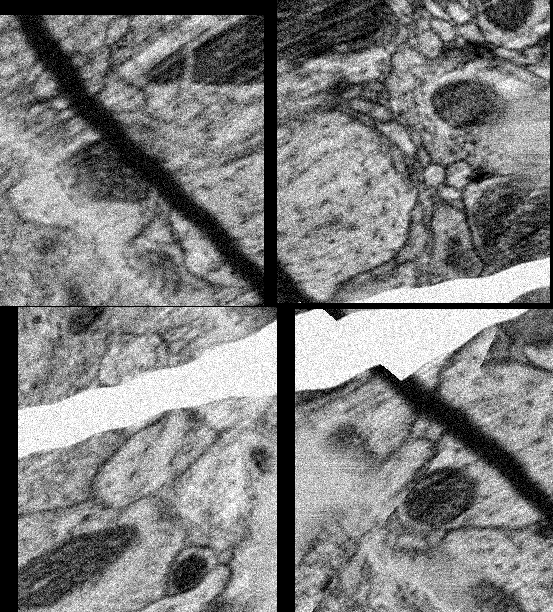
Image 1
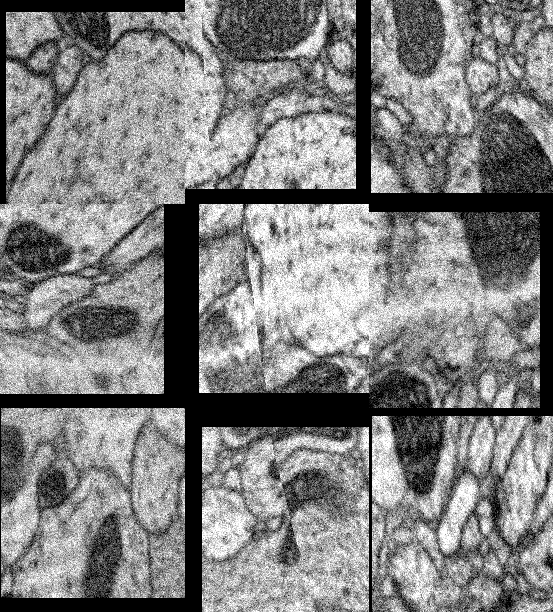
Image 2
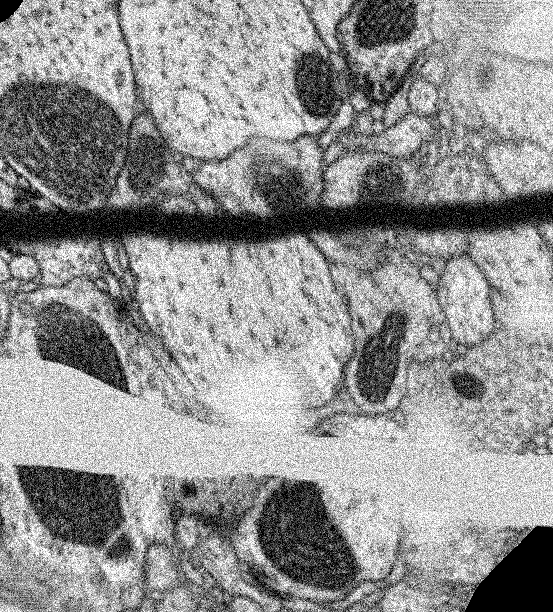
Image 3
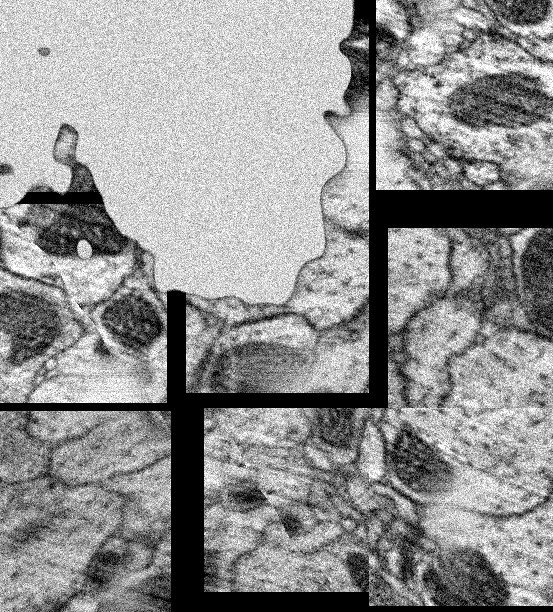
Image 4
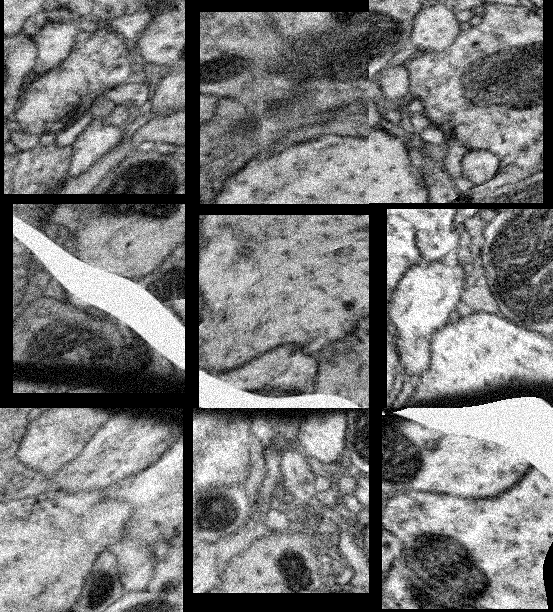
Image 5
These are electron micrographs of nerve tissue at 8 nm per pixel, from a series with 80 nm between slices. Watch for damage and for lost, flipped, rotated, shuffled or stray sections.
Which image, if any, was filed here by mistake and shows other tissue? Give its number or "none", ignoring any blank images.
none

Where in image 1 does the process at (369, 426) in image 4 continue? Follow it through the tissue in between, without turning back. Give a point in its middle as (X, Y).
(405, 464)

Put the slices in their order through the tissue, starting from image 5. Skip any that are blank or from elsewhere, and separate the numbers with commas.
5, 4, 2, 1, 3

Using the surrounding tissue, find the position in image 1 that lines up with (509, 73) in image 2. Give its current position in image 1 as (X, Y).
(427, 10)

